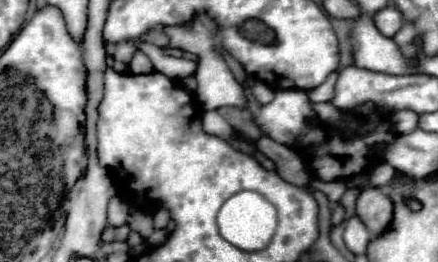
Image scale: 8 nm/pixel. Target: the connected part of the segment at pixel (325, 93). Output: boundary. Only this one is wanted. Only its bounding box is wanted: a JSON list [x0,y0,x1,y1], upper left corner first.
[307,75,337,103]

